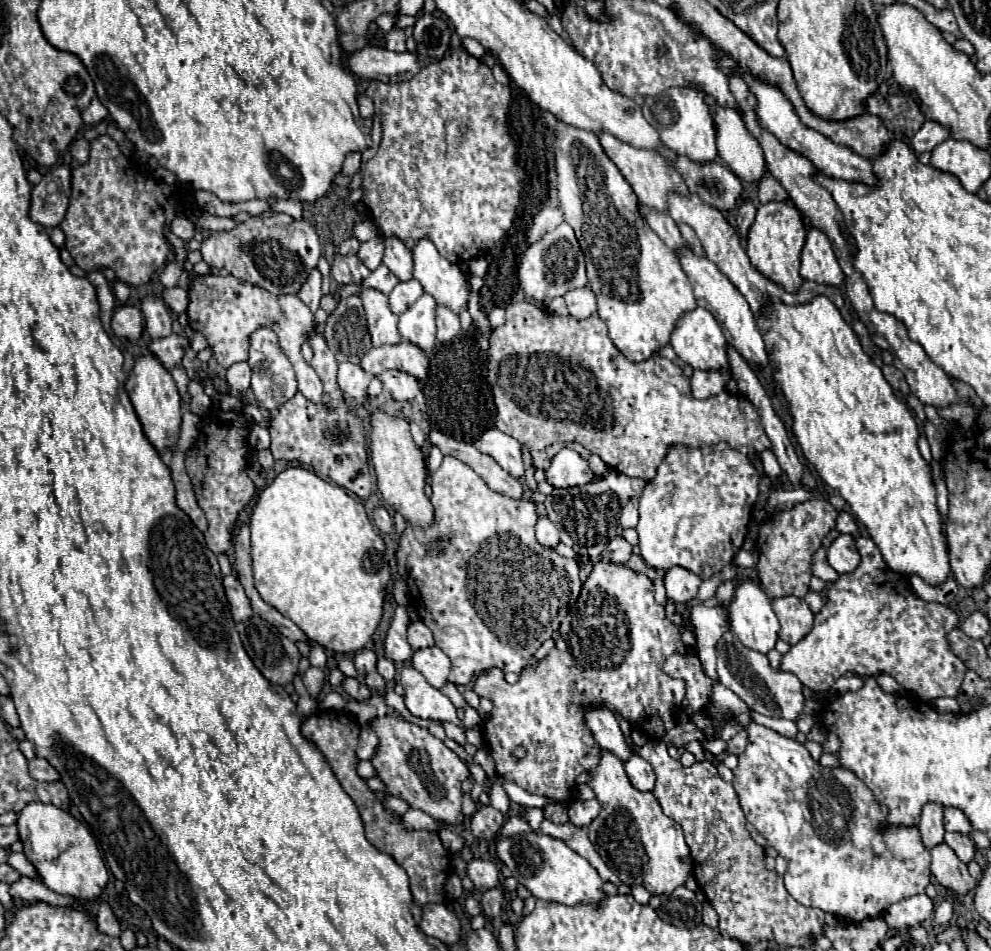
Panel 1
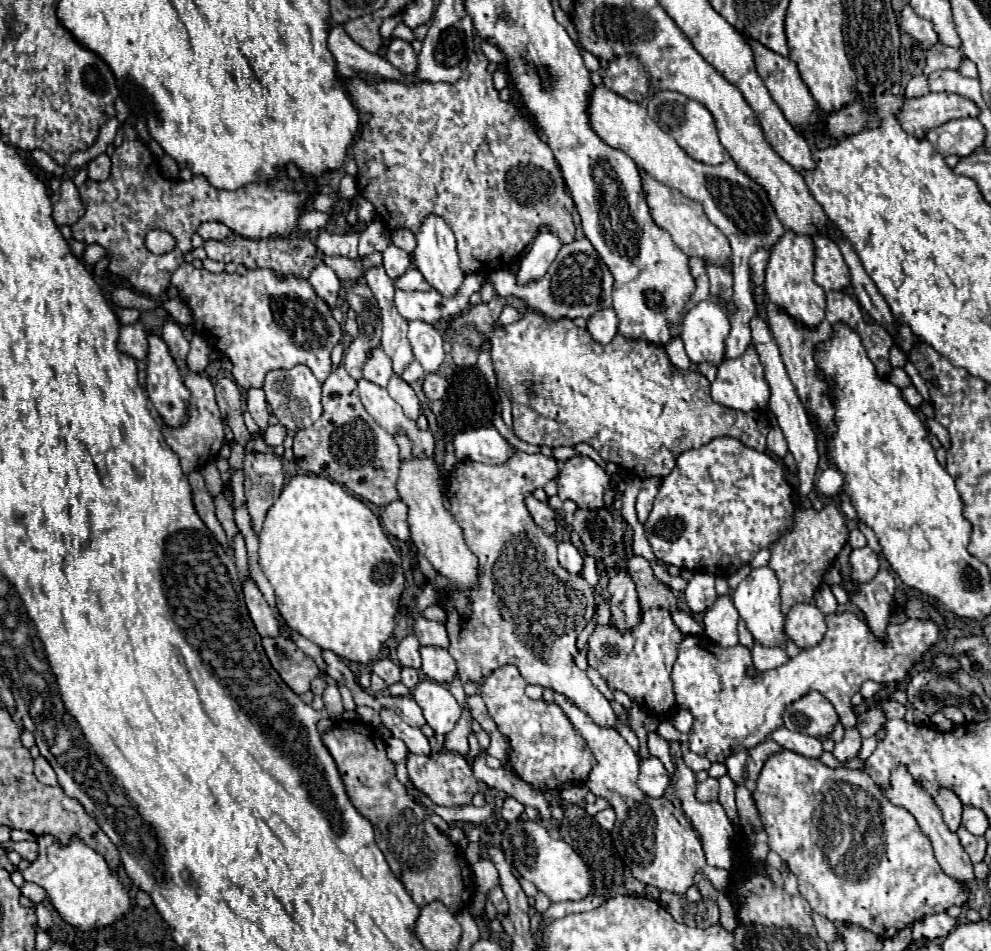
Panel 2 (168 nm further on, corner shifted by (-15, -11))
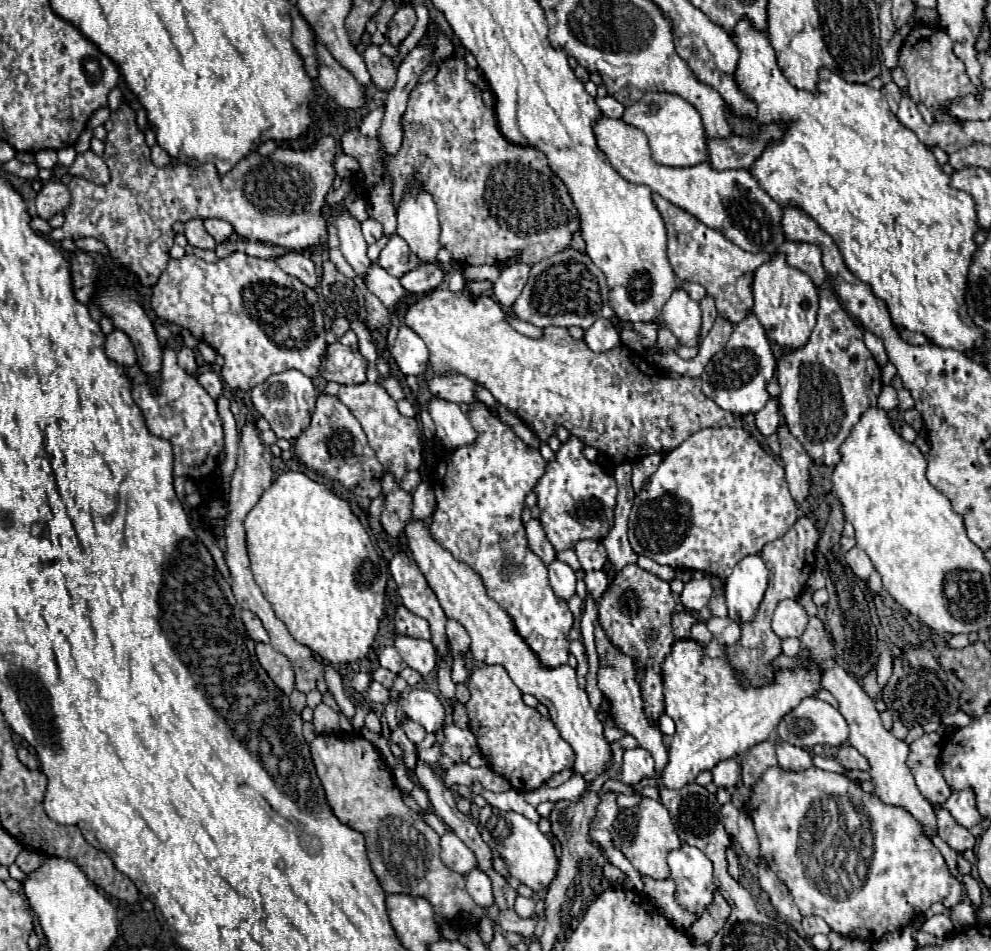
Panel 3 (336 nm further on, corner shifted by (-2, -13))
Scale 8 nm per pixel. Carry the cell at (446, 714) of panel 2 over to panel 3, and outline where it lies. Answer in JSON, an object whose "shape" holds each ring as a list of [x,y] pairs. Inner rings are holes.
{"shape":[[[413,688],[409,696],[401,700],[401,708],[409,720],[421,724],[427,732],[437,732],[443,726],[445,708],[441,700],[429,690]]]}

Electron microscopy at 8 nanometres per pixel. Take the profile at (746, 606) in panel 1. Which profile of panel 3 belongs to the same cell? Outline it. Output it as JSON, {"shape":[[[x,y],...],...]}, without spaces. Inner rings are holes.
{"shape":[[[759,554],[745,556],[739,564],[735,564],[731,576],[725,580],[727,608],[733,622],[743,624],[755,616],[767,590],[767,578],[769,570]]]}

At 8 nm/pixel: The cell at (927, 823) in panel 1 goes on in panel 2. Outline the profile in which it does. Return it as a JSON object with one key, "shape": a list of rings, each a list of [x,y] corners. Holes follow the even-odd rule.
{"shape":[[[940,788],[938,796],[936,796],[936,804],[942,812],[944,824],[948,826],[948,830],[956,832],[960,826],[960,818],[962,818],[962,802],[958,800],[958,796],[952,790]]]}

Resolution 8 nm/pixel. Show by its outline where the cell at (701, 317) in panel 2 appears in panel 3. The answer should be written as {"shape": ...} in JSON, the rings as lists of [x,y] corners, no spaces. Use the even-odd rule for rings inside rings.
{"shape":[[[675,288],[671,298],[661,310],[661,322],[677,336],[683,346],[697,346],[699,344],[699,330],[701,330],[701,310],[695,300],[683,290]]]}

